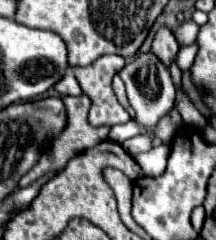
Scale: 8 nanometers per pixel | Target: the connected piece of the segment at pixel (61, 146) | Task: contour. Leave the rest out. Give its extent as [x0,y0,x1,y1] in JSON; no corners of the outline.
[22,95,110,187]

